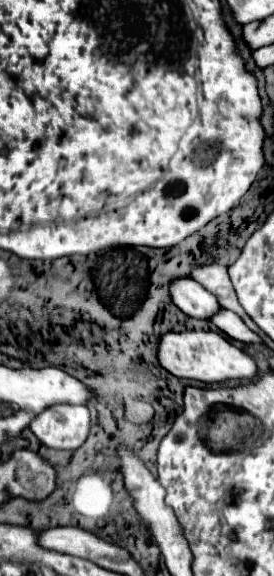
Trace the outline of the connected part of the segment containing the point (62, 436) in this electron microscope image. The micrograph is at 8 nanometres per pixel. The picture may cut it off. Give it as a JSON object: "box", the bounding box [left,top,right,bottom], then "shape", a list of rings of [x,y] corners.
{"box":[29,406,89,450],"shape":[[[49,406],[31,420],[29,430],[49,448],[57,450],[75,450],[79,448],[89,434],[89,410],[87,406]]]}

